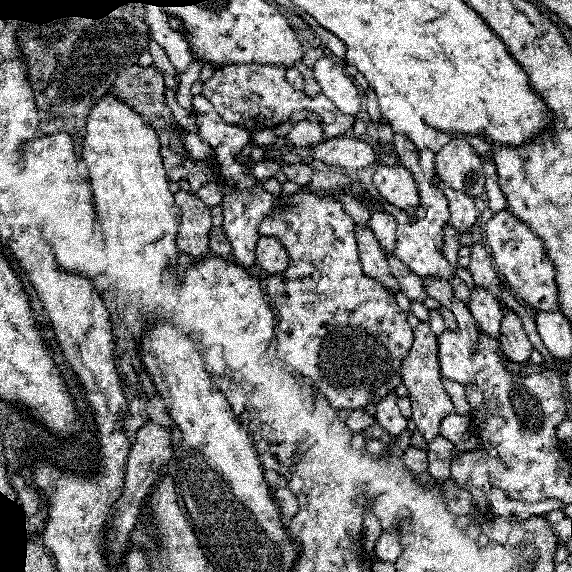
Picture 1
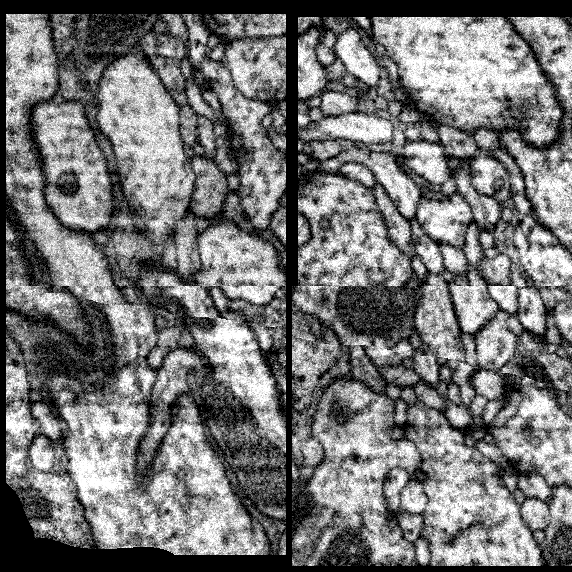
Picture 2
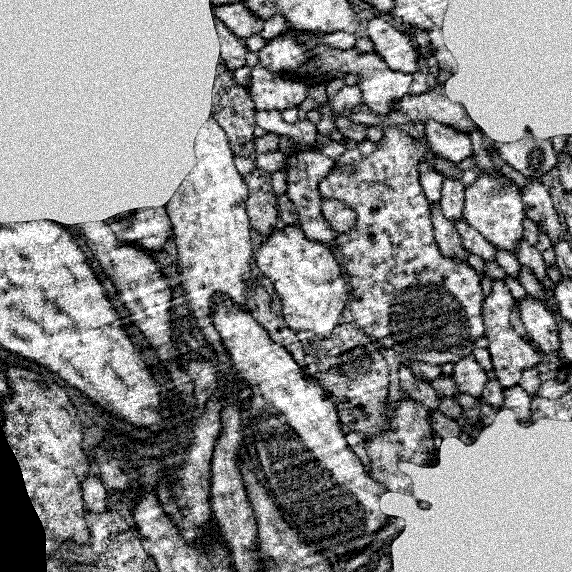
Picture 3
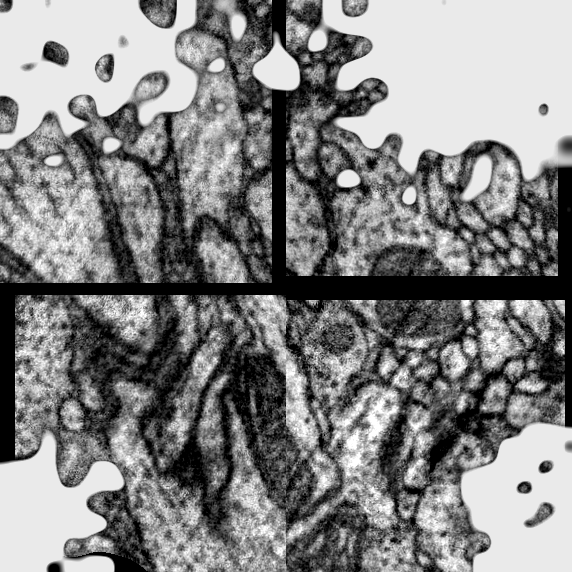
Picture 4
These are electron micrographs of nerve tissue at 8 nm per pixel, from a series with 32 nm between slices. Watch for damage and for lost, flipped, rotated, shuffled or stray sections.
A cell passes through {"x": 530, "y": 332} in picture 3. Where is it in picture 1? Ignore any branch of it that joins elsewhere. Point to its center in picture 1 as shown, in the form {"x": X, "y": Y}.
{"x": 460, "y": 360}

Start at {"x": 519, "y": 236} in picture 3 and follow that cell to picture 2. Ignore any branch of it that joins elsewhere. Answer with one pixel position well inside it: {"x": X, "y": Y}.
{"x": 445, "y": 222}

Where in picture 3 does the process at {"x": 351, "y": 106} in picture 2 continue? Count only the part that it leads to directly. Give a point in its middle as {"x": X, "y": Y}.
{"x": 347, "y": 98}

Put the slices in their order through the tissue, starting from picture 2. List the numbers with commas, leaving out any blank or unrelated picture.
2, 1, 4, 3

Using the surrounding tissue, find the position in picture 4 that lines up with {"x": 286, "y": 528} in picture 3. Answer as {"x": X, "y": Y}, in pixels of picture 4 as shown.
{"x": 259, "y": 481}

